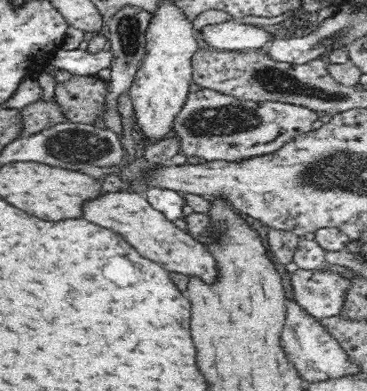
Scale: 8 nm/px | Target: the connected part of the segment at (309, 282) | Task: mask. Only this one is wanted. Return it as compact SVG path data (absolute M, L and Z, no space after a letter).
M298 268L292 274L292 289L297 301L312 317L334 317L341 313L351 280L330 270Z

